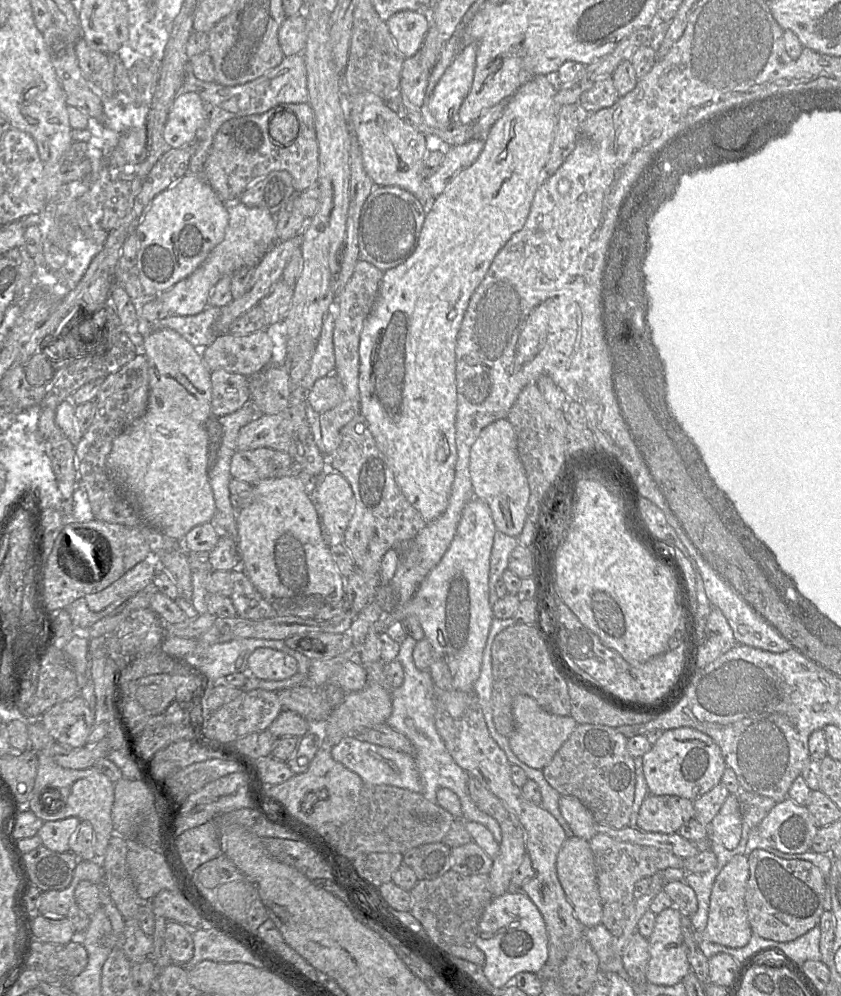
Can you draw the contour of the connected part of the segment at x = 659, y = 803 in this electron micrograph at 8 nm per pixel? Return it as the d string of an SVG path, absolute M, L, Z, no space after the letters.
M648 794L644 799L637 817L637 828L645 832L677 833L679 828L694 818L693 801L687 798L670 795Z

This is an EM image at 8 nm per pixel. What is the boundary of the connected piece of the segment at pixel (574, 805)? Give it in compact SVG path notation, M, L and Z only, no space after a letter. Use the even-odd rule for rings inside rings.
M561 795L559 809L574 836L590 841L597 833L597 822L590 810L578 798L570 795Z

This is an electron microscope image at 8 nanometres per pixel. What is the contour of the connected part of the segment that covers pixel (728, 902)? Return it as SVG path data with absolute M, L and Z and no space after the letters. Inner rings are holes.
M734 855L719 872L713 884L707 926L699 934L702 939L730 948L742 948L748 944L752 935L745 900L748 878L748 856Z

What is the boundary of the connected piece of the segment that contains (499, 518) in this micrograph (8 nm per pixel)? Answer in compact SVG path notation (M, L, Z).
M507 418L491 423L480 432L470 451L469 470L474 495L489 506L497 530L518 537L527 519L530 487L518 453L515 430Z

